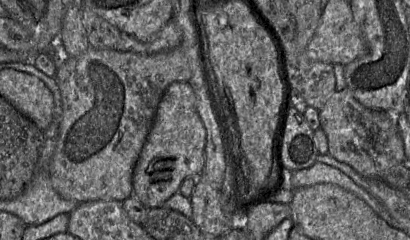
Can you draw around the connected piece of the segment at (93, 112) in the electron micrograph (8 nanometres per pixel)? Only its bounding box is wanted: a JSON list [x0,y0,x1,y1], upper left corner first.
[50,46,191,203]

